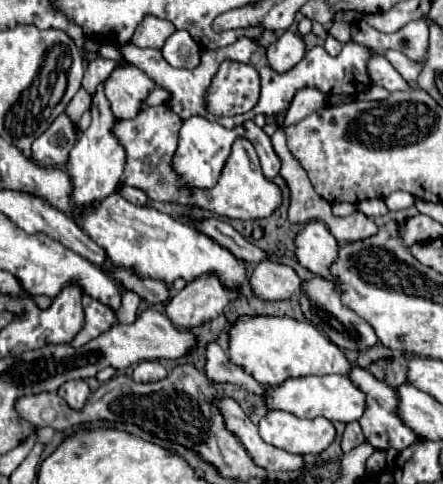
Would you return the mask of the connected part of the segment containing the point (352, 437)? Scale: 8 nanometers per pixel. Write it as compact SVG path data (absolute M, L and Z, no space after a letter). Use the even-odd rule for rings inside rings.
M349 422L347 428L345 428L345 434L343 434L343 442L341 442L343 452L353 450L353 448L359 446L361 442L363 442L363 440L361 440L361 426L359 426L359 422Z

